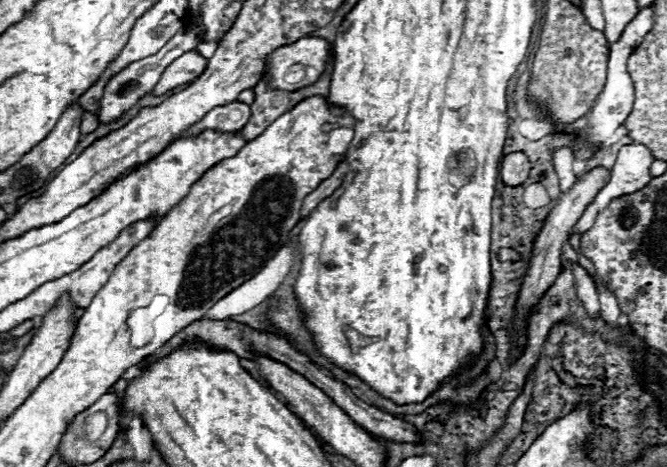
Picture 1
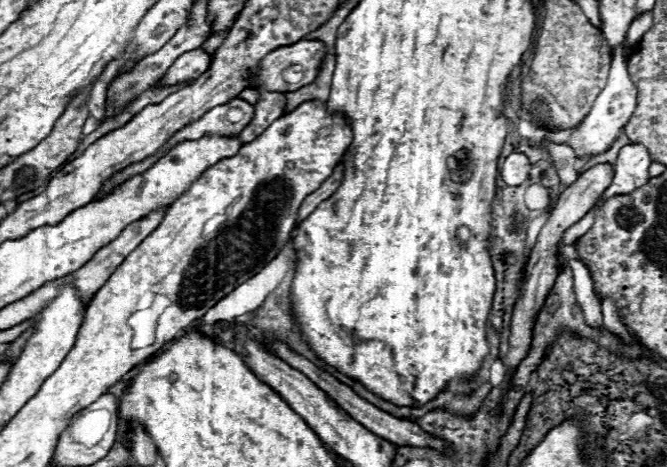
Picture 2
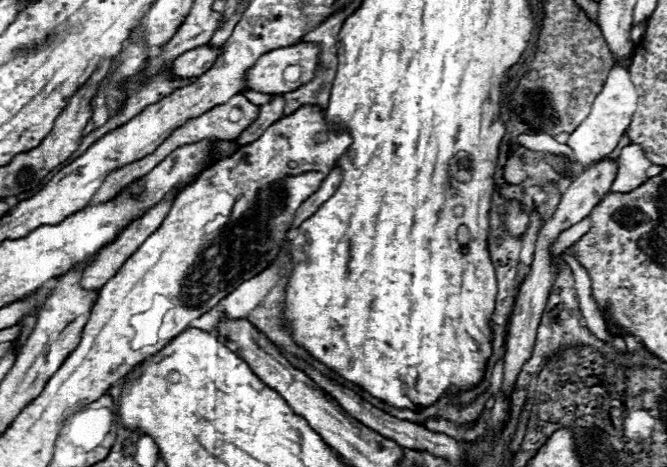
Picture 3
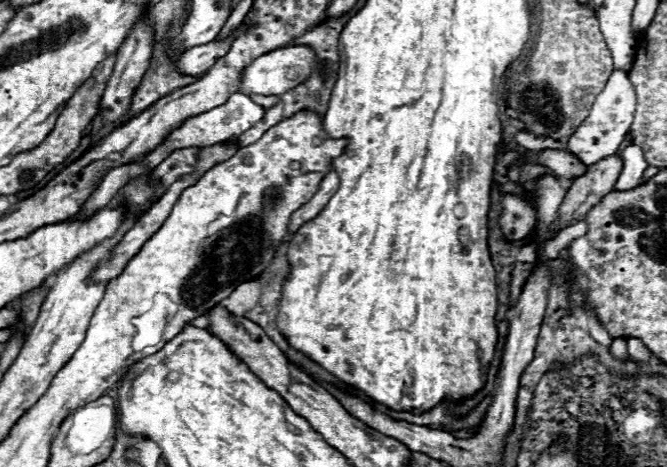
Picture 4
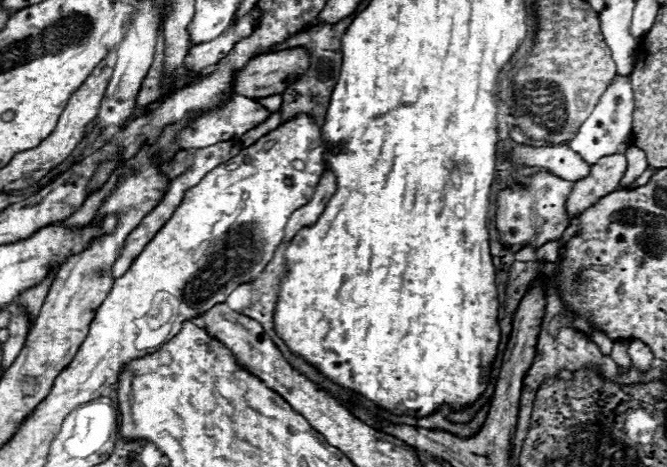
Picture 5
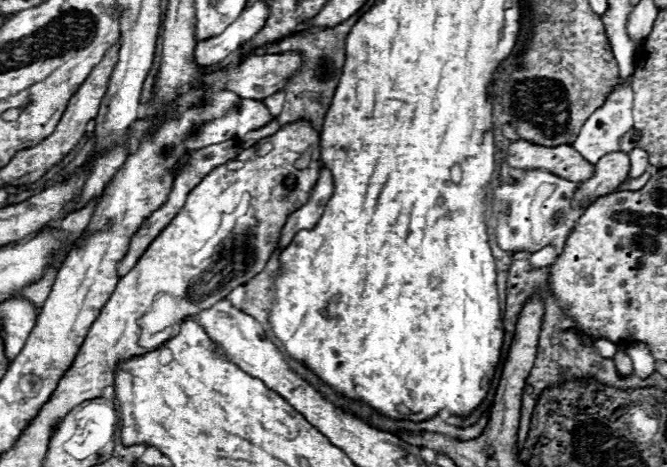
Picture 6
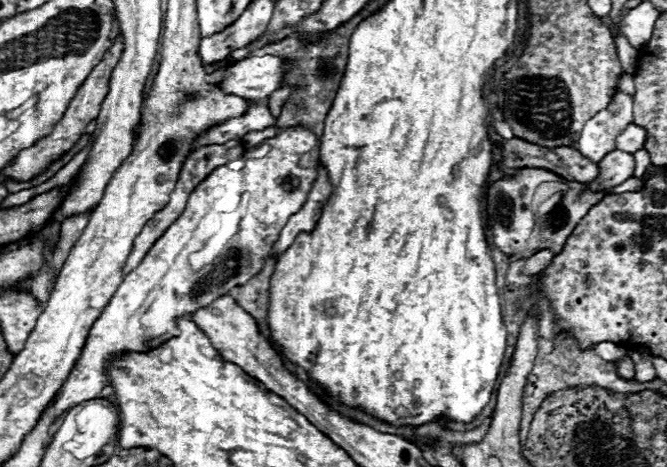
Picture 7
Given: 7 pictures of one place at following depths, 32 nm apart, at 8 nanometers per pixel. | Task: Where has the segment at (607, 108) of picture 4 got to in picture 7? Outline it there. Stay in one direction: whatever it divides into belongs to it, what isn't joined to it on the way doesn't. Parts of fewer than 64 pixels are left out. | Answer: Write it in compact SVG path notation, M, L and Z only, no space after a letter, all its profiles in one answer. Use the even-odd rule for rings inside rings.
M618 90L612 104L586 122L576 148L588 160L598 162L608 152L616 150L616 136L628 124L632 124L632 98Z

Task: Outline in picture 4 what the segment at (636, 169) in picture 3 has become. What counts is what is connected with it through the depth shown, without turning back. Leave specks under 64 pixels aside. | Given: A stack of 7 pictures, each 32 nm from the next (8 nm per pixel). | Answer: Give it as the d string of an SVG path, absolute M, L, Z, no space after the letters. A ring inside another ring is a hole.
M636 144L626 146L622 150L622 158L624 158L624 168L622 168L622 174L620 174L614 190L632 190L638 186L638 180L642 178L644 170L648 168L648 162L644 158L642 148L638 148Z

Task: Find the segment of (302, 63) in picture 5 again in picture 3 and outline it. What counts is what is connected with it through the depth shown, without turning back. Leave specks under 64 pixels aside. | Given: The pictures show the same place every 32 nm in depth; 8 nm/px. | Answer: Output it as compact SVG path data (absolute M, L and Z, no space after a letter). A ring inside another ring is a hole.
M294 44L294 46L272 50L268 54L260 56L256 60L256 64L246 70L246 78L244 78L246 84L244 84L242 90L244 92L254 90L254 92L262 92L262 94L290 92L290 90L312 80L316 64L318 64L318 48L314 44Z

